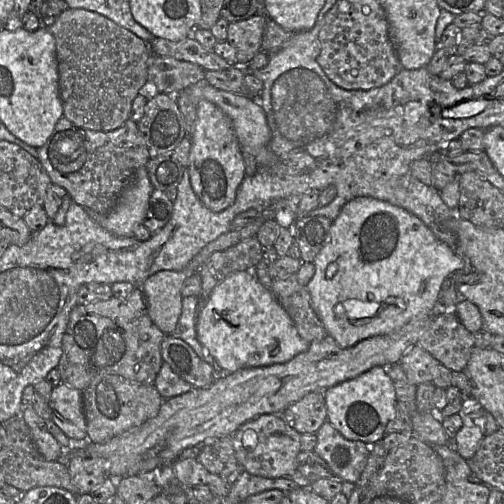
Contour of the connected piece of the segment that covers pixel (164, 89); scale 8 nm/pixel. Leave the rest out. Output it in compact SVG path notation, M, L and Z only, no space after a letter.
M151 55L147 69L148 81L154 83L157 92L168 95L205 81L206 71L202 67L172 57Z

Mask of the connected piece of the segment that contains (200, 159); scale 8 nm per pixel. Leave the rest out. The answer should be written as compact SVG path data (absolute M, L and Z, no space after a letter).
M200 100L196 104L196 110L188 166L191 186L209 210L220 212L233 203L246 176L243 154L231 119L217 105L208 100Z

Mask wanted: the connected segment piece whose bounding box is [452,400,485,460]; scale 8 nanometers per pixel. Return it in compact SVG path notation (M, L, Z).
M472 400L470 408L467 410L463 410L463 425L453 440L452 446L465 460L469 460L474 456L482 439L485 436L485 418L482 416L482 413L479 411L478 408L483 407L475 400Z

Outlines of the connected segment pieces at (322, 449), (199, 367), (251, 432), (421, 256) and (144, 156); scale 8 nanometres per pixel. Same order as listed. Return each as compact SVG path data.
M329 421L316 432L314 452L331 468L335 478L356 483L370 454L371 444L345 438Z
M166 335L161 343L163 362L193 388L203 388L216 379L212 365L202 360L193 348L183 340Z
M262 414L241 425L230 435L238 463L246 471L264 478L286 478L297 470L296 457L301 451L301 434L291 428L280 414Z
M365 196L356 197L342 207L337 218L333 220L330 241L314 258L313 264L315 266L315 273L306 286L310 294L311 306L321 320L328 335L330 335L339 346L344 348L352 347L358 342L373 336L392 333L402 328L417 315L430 310L439 298L444 281L452 275L459 274L466 268L464 260L457 256L451 247L441 241L418 217L389 202Z
M62 117L48 141L37 150L52 184L64 188L77 204L99 214L114 208L137 170L149 160L145 141L130 118L119 128L102 132L78 127Z

